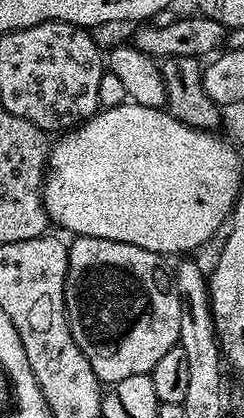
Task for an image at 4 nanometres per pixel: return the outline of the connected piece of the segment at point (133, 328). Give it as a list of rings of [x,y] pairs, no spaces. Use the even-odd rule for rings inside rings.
[[[97,237],[71,238],[68,245],[68,270],[64,284],[64,306],[74,343],[90,359],[94,375],[108,387],[130,375],[151,373],[154,363],[180,340],[184,306],[176,293],[173,278],[160,266],[161,254],[151,253],[130,243]]]

